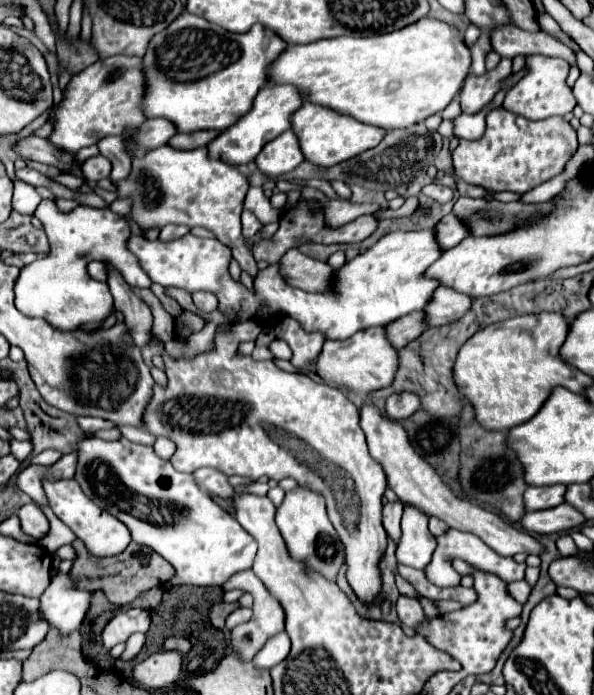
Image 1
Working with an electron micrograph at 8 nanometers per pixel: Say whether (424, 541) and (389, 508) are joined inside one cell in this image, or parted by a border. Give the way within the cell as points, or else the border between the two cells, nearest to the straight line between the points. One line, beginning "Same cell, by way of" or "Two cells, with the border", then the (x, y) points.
Two cells, with the border (397, 546), (400, 544), (400, 539), (402, 538), (401, 520), (404, 514), (404, 507), (406, 505)

